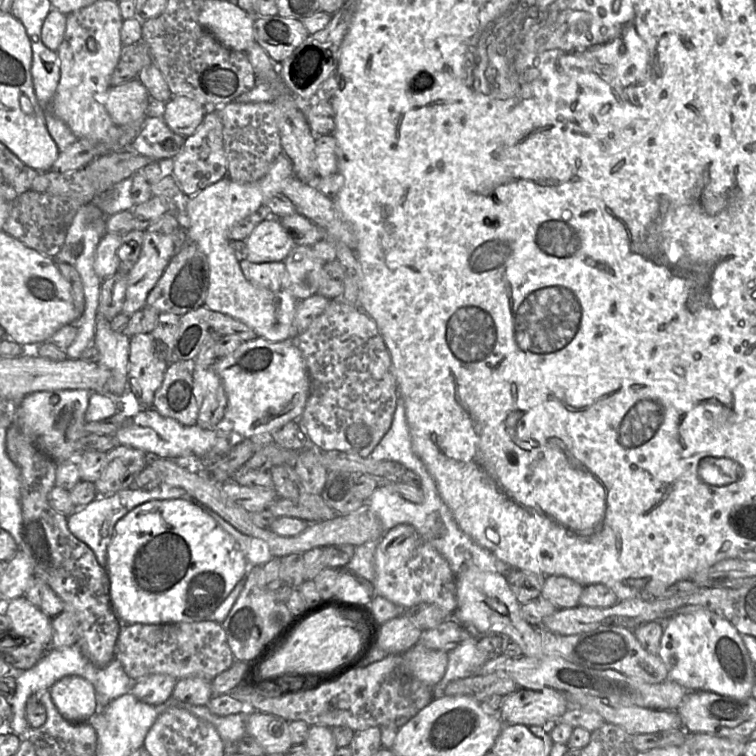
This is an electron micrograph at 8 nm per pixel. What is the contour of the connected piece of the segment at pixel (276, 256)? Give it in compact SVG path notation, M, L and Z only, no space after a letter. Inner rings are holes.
M269 217L259 223L244 242L247 249L245 259L252 263L282 262L295 247L292 238L276 217Z

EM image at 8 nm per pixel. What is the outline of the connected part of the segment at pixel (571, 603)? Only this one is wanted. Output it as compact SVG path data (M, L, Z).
M548 576L541 590L540 597L551 602L558 610L574 608L584 586L565 576Z

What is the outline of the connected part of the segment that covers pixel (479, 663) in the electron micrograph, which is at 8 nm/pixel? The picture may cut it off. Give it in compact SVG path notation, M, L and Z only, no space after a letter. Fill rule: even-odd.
M469 637L448 652L448 664L442 679L433 686L434 698L445 696L444 689L456 679L477 676L480 668L500 653L486 653L477 649L477 638Z

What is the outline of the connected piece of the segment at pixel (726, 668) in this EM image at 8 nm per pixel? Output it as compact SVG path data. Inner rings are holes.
M697 609L691 613L675 615L664 622L658 656L668 670L668 679L688 691L708 691L737 700L752 696L754 669L741 634L718 612Z

